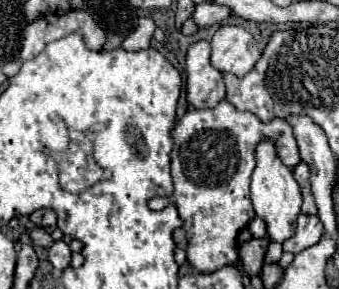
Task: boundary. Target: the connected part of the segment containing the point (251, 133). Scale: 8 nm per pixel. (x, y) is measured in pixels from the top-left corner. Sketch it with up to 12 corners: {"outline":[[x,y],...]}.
{"outline":[[227,99],[173,129],[171,177],[201,273],[237,261],[255,145],[301,157],[285,119]]}

